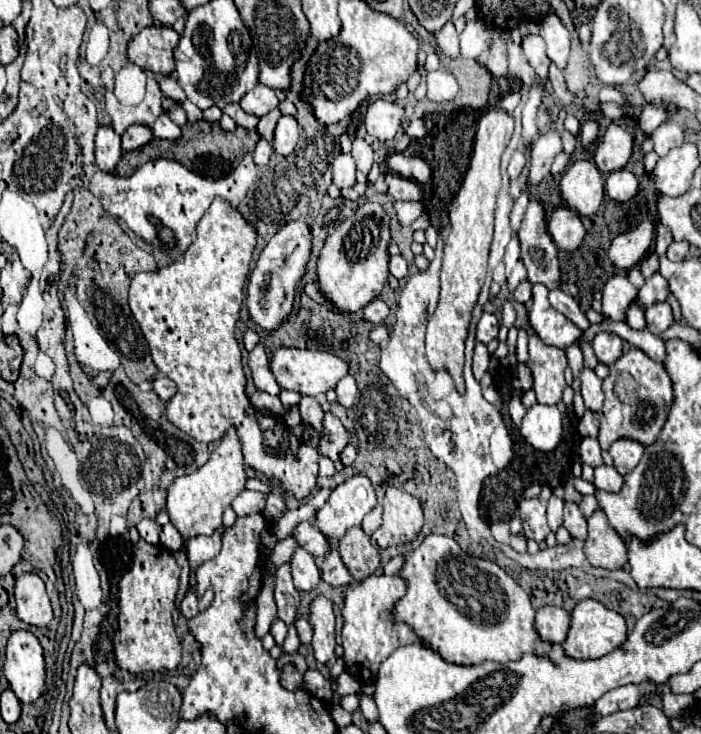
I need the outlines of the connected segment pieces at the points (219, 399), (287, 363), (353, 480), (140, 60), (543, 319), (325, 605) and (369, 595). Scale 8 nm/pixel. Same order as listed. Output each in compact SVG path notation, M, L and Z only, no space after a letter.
M216 197L212 201L212 205L208 207L208 213L204 213L204 217L200 219L198 237L186 249L184 259L176 261L160 271L154 271L154 273L138 273L132 279L128 301L130 301L134 319L138 321L140 329L150 345L152 359L154 359L156 367L166 377L176 381L176 385L178 385L178 393L168 401L166 417L178 429L182 429L184 433L188 433L190 437L194 437L202 443L212 443L212 441L220 439L226 433L226 429L230 425L234 425L238 431L238 437L242 441L242 453L244 453L246 465L254 467L256 471L262 471L268 477L280 479L288 493L292 493L296 499L304 499L310 495L310 491L316 485L318 457L329 456L329 458L333 458L333 462L340 460L340 451L348 443L348 431L344 429L340 419L336 419L332 414L325 414L323 418L324 436L320 439L321 454L318 454L314 447L309 447L304 443L284 459L270 457L262 451L262 433L260 433L260 425L256 421L256 407L250 403L250 399L246 395L246 375L242 371L242 355L240 355L240 347L238 347L238 341L234 335L238 313L242 307L242 287L244 287L246 275L250 273L250 261L252 261L254 247L256 247L256 227L236 207L232 207L222 197Z
M280 347L272 353L270 369L278 381L280 387L296 391L300 395L318 395L326 393L328 389L334 389L336 383L348 375L348 363L328 351L318 351L318 349L288 349Z
M354 475L332 489L312 525L332 541L340 541L350 527L362 525L364 515L374 507L376 493L370 479L366 475Z
M144 27L130 43L128 43L128 61L148 69L152 73L170 75L174 71L172 45L164 37L162 27Z
M522 281L514 289L512 297L518 303L526 303L530 299L534 301L532 309L528 311L530 325L546 345L566 349L578 343L584 335L582 329L576 329L572 321L568 321L562 313L556 313L556 309L552 309L552 305L548 303L548 289L544 285L532 285L530 281Z
M316 597L310 605L310 621L314 627L314 657L318 663L330 663L334 659L334 609L326 597Z
M372 575L362 583L354 583L344 591L344 629L342 629L342 645L344 645L344 667L346 671L360 681L362 685L374 683L374 677L380 669L380 663L400 645L422 643L408 625L398 623L394 619L394 605L406 593L406 581L398 575Z

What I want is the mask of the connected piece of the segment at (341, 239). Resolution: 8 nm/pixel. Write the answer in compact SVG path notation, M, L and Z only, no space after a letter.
M362 203L326 237L318 257L320 291L342 313L356 313L376 299L388 281L390 215L380 203Z

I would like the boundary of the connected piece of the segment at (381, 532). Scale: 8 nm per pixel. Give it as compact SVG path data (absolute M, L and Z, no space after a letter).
M388 487L382 507L382 525L372 535L372 545L376 545L378 549L386 549L392 545L412 543L424 523L420 501L406 491Z

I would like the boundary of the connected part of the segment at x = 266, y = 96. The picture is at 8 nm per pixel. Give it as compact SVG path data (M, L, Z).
M258 83L252 91L248 91L244 95L244 99L240 101L240 107L248 115L262 117L262 115L266 115L266 113L270 113L272 109L278 107L278 97L274 95L272 87L266 87L266 85Z

